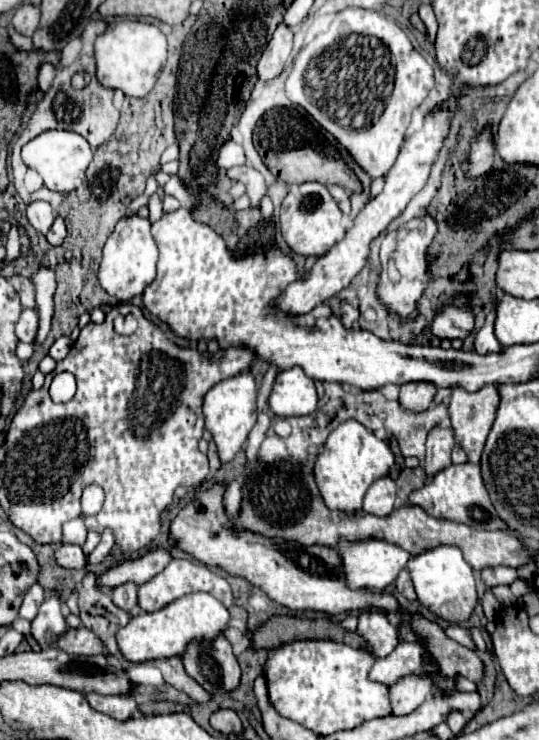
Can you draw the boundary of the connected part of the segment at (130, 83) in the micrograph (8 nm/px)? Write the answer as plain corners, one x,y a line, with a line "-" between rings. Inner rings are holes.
122,20
110,26
106,34
96,40
94,50
98,64
98,82
102,86
122,90
126,96
146,96
166,64
168,40
154,24
140,20

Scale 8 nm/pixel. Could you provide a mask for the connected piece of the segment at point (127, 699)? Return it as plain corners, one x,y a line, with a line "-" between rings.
90,692
90,694
86,694
86,700
90,702
90,706
94,710
98,710
102,714
112,714
112,718
122,720
122,722
138,714
138,702
136,702
134,694
104,696
104,694

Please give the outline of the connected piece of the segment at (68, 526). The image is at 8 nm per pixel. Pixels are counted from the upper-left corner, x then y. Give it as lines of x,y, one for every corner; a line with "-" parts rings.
80,518
70,520
64,524
62,530
62,540
60,544
84,544
86,542
86,526

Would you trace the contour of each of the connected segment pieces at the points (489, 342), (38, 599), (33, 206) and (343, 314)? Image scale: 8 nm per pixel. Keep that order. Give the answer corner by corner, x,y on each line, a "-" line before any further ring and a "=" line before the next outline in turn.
494,300
492,304
492,310
488,312
486,316
486,322
484,326
476,332
476,338
474,338
474,348
478,354
500,354
500,350
504,350
504,346
498,342
498,338
494,336
494,318
496,318
496,306
498,306
498,300
=
36,580
36,584
28,590
24,602
22,602
22,608
20,608
20,616
26,618
26,620
34,620
34,616
38,614
38,608
44,600
44,588
42,584
=
30,202
28,208
26,208
26,216
28,216
28,222
40,232
40,234
46,234
54,222
54,210
48,202
=
342,302
342,306
340,306
340,318
342,318
342,324
344,324
346,328
356,328
358,308
354,308
354,306
348,304
348,302

